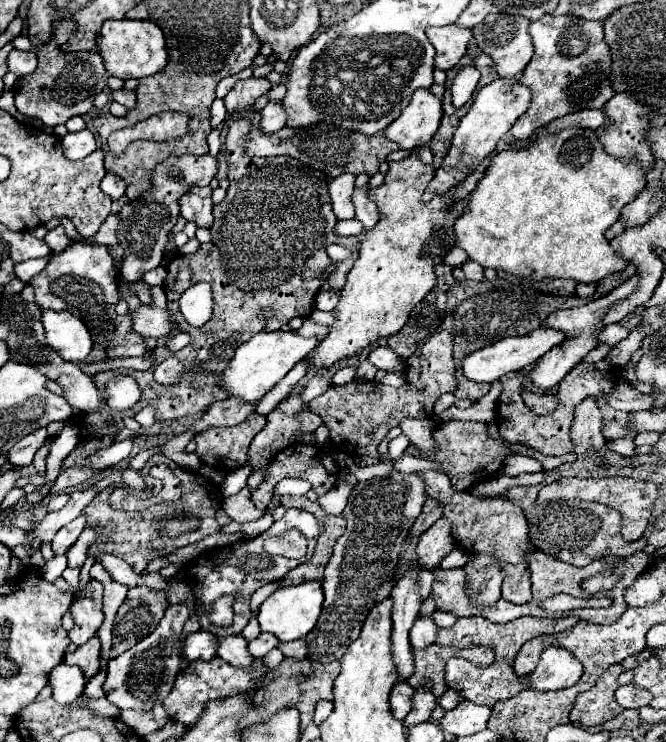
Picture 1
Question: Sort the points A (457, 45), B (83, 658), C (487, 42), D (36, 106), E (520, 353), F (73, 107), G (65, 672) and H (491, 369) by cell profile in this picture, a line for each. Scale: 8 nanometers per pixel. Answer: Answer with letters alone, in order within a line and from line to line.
A
B
C
D F
E H
G

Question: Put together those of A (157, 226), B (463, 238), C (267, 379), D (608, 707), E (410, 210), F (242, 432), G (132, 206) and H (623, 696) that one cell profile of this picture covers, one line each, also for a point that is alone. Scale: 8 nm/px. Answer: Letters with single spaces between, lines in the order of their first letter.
A G
B
C
D
E
F
H

